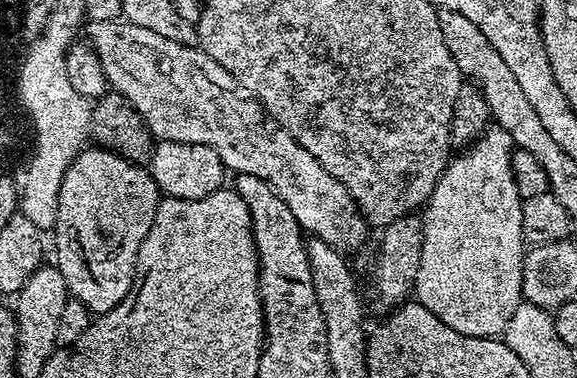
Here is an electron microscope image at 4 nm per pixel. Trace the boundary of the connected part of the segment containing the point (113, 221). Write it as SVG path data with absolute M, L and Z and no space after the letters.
M85 148L76 155L70 168L66 168L66 176L58 192L54 265L62 272L62 280L66 280L69 295L86 304L93 316L110 312L132 293L132 281L136 279L138 248L142 248L142 240L146 232L150 232L150 224L154 224L154 212L161 197L162 191L156 187L156 181L145 167L130 164L108 150Z

